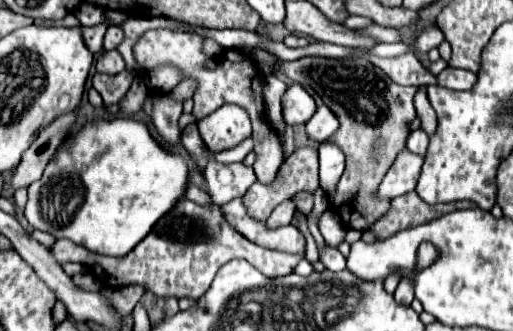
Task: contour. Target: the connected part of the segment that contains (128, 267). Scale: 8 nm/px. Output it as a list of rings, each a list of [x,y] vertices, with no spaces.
[[[180,200],[176,204],[174,212],[168,212],[134,248],[134,252],[114,258],[114,256],[102,256],[88,252],[84,246],[76,246],[70,240],[58,240],[50,252],[58,260],[58,264],[64,262],[78,262],[84,264],[92,270],[96,280],[106,286],[106,288],[120,288],[120,286],[130,286],[130,284],[140,284],[148,292],[154,292],[156,296],[176,296],[176,298],[202,298],[218,268],[224,266],[226,262],[234,258],[244,258],[248,260],[258,272],[262,272],[266,278],[278,278],[286,276],[294,270],[294,266],[302,260],[302,256],[286,254],[286,252],[276,252],[262,248],[250,240],[246,240],[240,232],[230,228],[226,220],[222,220],[222,212],[218,206],[202,208],[190,200]]]

